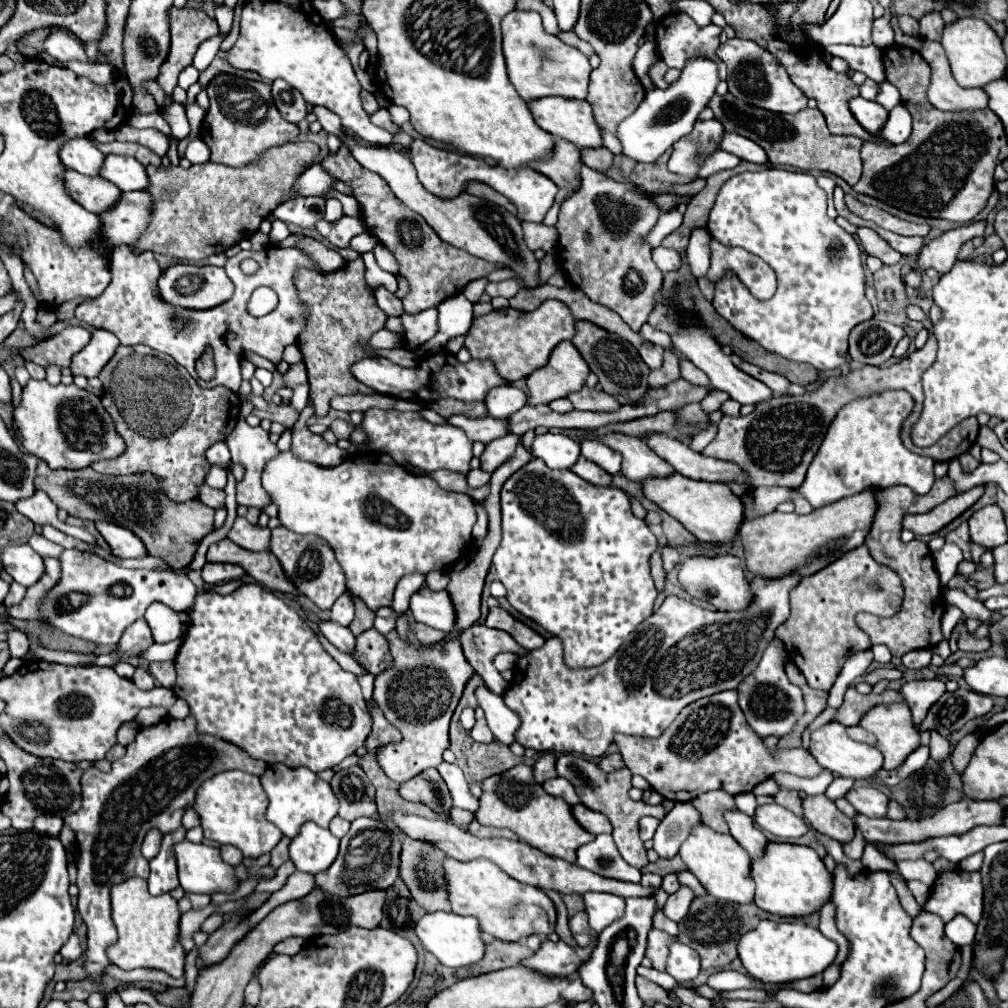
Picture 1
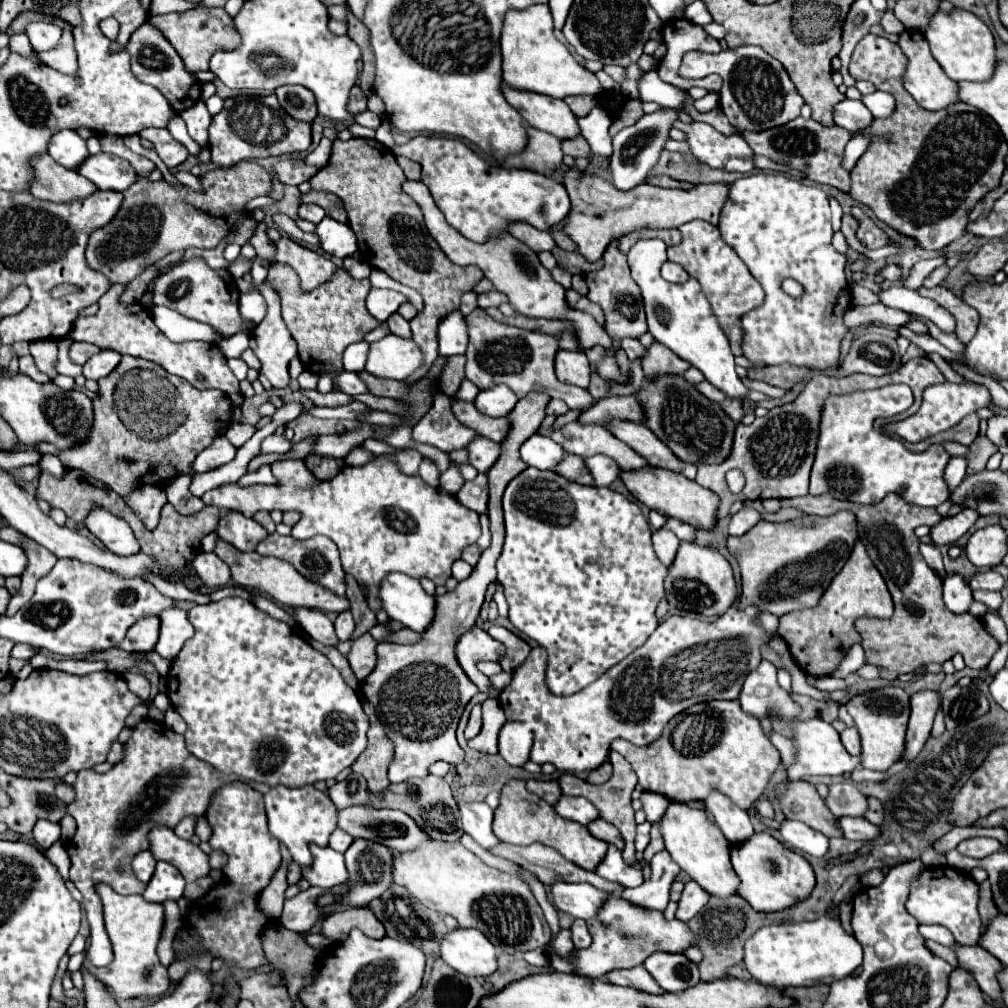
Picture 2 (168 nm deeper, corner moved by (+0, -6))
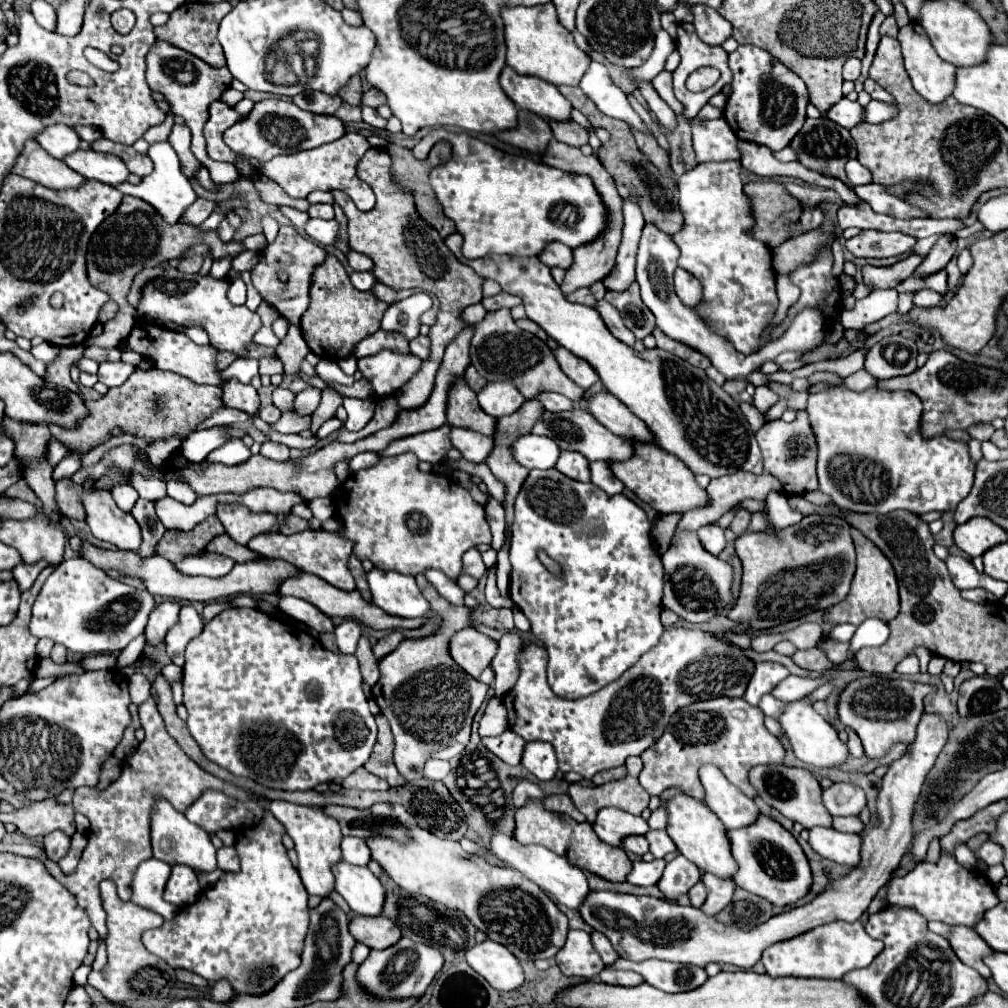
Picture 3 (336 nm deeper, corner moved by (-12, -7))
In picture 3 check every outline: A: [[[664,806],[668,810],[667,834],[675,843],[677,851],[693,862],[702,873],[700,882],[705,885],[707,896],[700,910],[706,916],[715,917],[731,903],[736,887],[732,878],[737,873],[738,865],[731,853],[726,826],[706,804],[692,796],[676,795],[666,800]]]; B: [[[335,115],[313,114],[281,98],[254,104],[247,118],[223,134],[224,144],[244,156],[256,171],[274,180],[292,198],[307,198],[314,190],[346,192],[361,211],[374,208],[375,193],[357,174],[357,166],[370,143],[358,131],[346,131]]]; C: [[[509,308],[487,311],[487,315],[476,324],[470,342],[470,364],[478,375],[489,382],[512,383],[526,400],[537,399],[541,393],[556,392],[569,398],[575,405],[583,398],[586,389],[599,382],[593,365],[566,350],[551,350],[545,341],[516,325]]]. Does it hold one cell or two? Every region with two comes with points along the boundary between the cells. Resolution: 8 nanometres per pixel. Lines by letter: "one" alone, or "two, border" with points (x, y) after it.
A: two, border (702, 873), (713, 873), (723, 879), (731, 880)
B: two, border (346, 133), (311, 149), (276, 155), (263, 162), (253, 158), (247, 160)
C: two, border (554, 351), (556, 362), (562, 371), (585, 389)

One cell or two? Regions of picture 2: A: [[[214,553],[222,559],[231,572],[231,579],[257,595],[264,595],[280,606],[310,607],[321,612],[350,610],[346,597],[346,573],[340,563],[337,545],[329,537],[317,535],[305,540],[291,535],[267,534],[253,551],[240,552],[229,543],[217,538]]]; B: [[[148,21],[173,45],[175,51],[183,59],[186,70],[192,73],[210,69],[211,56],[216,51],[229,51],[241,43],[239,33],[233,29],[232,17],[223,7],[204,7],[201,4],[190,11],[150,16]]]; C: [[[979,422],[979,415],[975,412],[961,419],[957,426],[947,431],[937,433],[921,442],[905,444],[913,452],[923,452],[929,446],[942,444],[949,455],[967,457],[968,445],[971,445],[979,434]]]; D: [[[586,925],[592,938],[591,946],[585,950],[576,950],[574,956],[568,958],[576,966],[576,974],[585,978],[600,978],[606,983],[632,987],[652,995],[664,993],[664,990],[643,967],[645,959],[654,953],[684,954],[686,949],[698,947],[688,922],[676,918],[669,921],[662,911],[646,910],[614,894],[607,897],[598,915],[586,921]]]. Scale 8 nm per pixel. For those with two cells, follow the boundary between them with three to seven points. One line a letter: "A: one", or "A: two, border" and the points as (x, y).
A: two, border (254, 550), (261, 554), (274, 556), (290, 562), (310, 580), (339, 595), (345, 596)
B: one
C: two, border (941, 443), (946, 440), (954, 440), (967, 446)
D: two, border (642, 964), (631, 968), (614, 968), (600, 978)

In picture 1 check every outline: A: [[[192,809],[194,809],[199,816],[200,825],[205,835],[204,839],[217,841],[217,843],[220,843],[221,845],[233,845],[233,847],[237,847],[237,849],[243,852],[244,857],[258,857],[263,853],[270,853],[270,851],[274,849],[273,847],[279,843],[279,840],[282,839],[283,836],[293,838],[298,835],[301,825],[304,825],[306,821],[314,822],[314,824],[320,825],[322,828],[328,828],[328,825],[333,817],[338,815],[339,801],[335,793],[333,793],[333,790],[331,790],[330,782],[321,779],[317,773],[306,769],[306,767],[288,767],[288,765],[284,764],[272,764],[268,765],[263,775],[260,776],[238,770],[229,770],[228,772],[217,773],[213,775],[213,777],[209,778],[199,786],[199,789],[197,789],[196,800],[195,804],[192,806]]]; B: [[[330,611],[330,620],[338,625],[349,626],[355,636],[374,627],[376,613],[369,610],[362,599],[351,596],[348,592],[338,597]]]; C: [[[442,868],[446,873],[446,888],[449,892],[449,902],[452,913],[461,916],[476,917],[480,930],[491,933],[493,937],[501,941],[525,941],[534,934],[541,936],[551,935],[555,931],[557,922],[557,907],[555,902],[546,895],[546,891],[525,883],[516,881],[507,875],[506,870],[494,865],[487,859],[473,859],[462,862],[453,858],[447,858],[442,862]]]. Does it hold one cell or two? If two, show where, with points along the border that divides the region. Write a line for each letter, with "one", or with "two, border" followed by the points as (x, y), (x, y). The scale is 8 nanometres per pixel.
A: two, border (259, 776), (260, 785), (267, 797), (265, 816), (283, 835)
B: two, border (352, 596), (354, 612), (353, 618), (348, 625)
C: one

